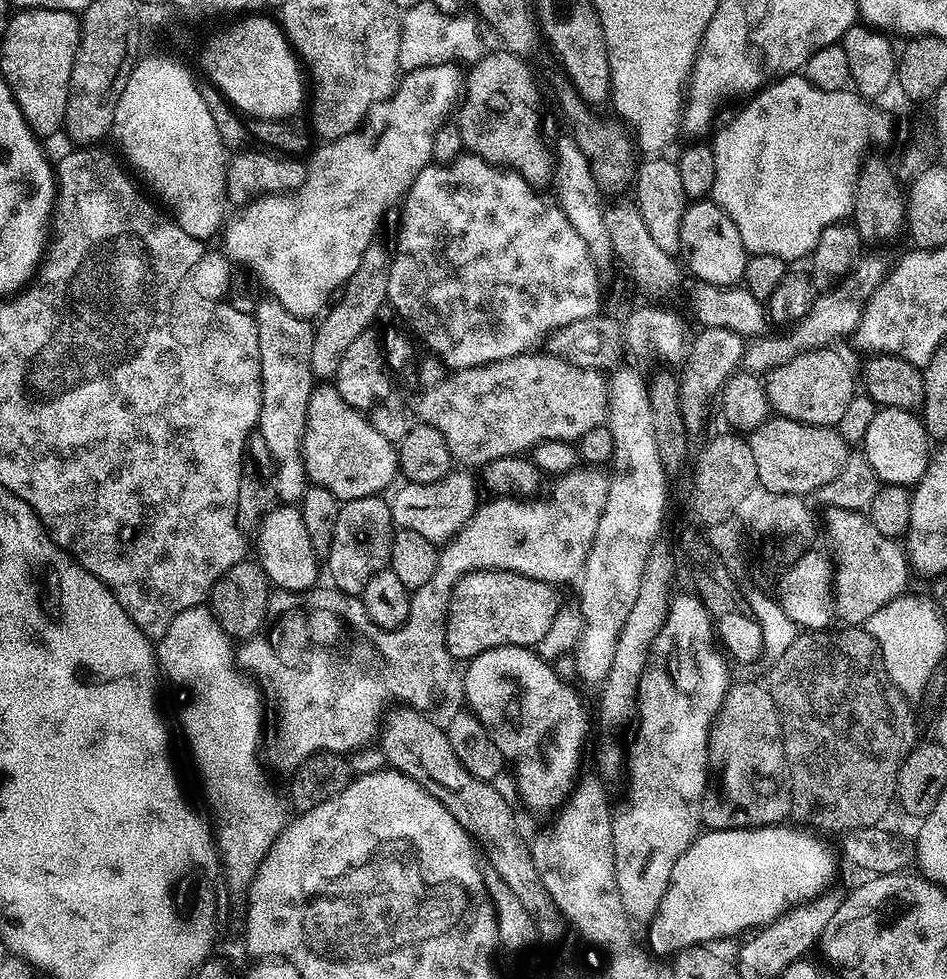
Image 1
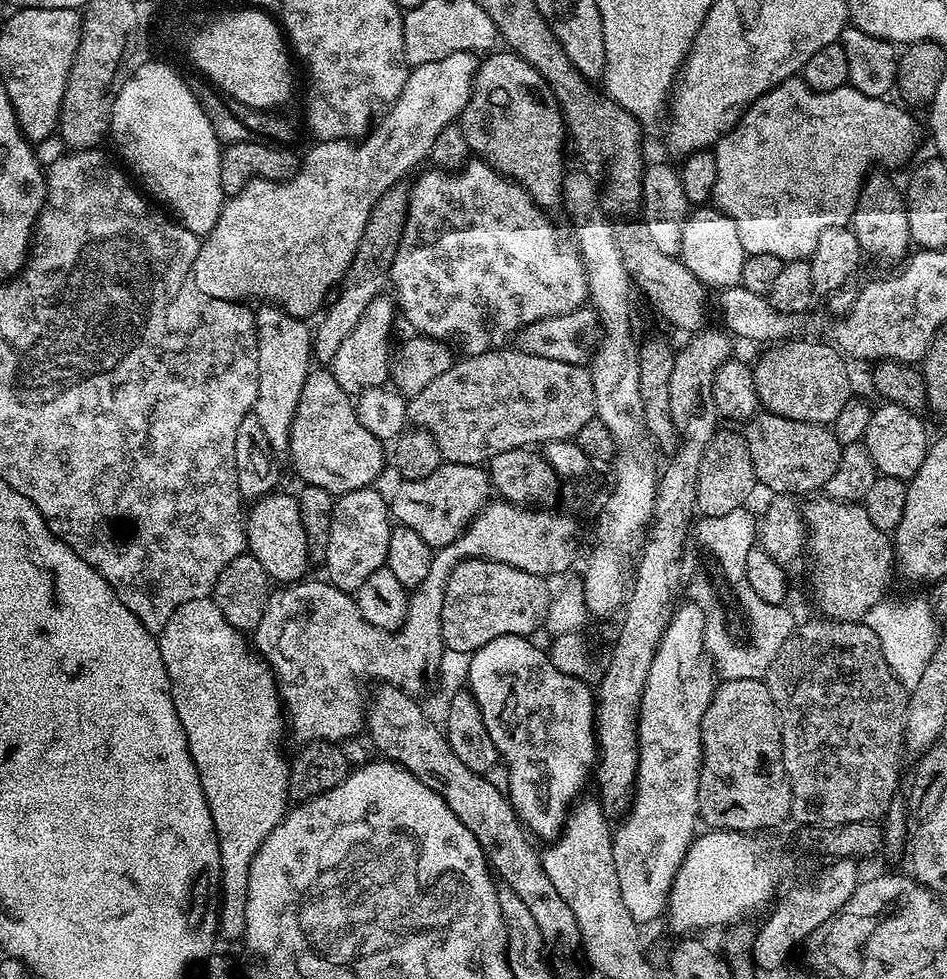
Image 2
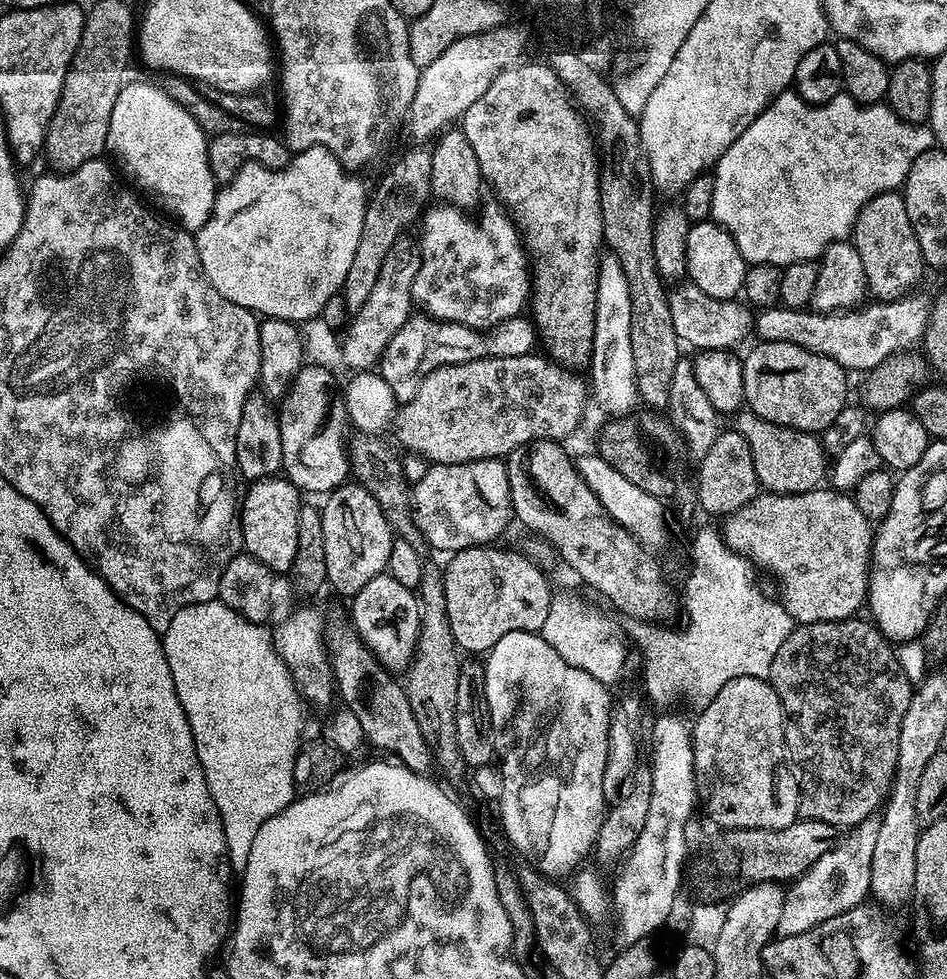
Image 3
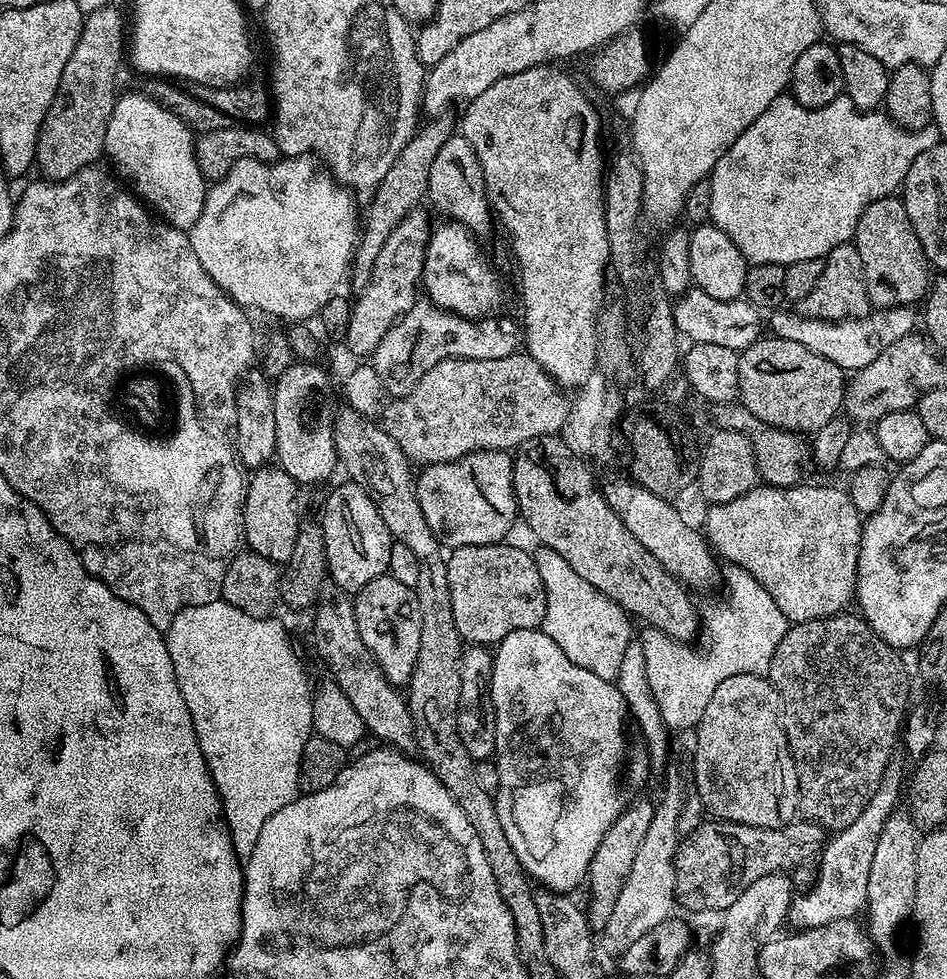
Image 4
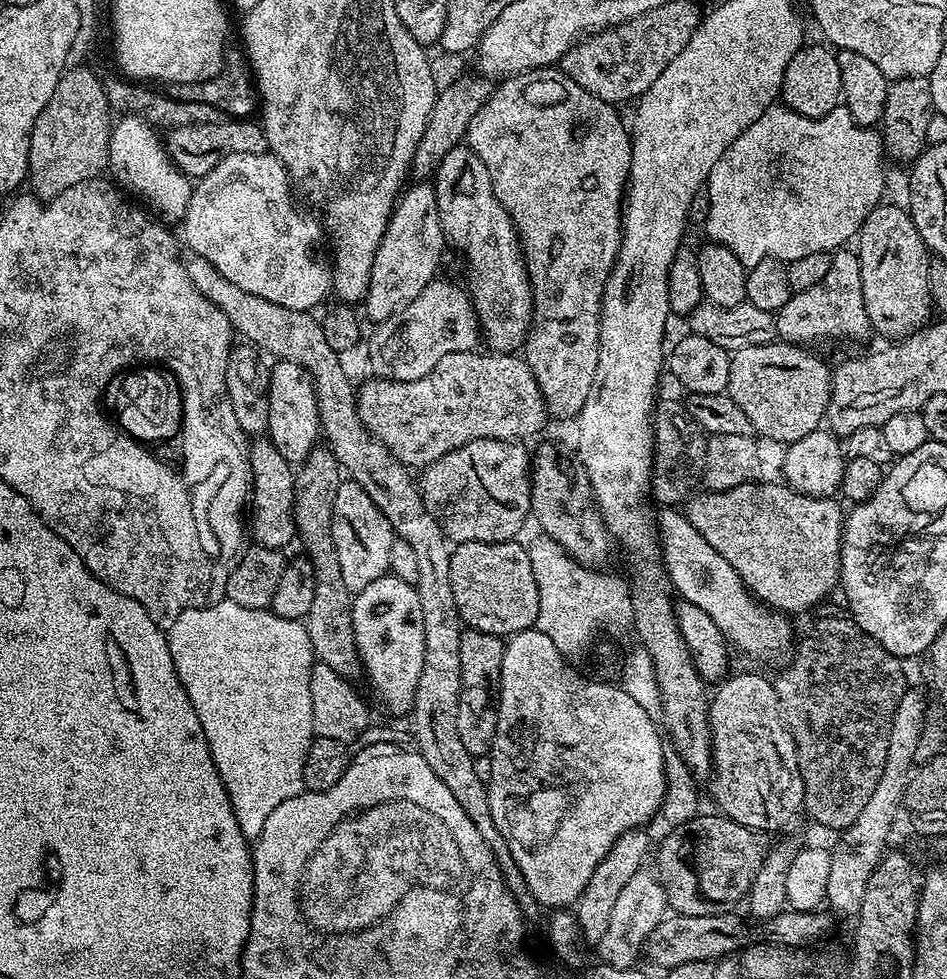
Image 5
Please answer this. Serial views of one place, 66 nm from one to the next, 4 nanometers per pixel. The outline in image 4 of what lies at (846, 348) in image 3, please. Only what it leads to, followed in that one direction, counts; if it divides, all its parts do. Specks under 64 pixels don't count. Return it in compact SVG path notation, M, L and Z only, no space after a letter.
M889 306L879 310L869 311L867 316L858 316L854 320L810 320L795 311L784 312L776 310L767 317L766 324L771 335L786 338L786 342L799 342L806 350L814 354L822 354L822 358L830 358L839 368L849 373L857 372L859 368L870 366L874 358L878 358L884 350L894 346L894 342L903 336L913 335L918 328L918 316L912 313L908 306Z

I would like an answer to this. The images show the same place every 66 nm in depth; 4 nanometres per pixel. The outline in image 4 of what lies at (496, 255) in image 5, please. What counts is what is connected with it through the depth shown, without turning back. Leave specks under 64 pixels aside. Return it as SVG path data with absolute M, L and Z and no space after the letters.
M453 134L444 143L442 150L434 154L434 163L430 166L427 199L432 200L434 207L441 208L448 215L445 217L451 218L457 224L463 224L473 234L486 231L488 223L494 220L488 202L488 190L484 187L482 166L463 134Z

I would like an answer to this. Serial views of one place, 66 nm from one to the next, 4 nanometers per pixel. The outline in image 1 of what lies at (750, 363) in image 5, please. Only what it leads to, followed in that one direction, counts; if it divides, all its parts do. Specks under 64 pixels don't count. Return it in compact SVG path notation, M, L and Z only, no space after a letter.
M832 346L815 348L790 358L790 362L767 373L764 389L768 391L769 405L779 415L803 424L817 424L823 428L836 426L858 392L857 377L852 377L851 366L836 350Z

